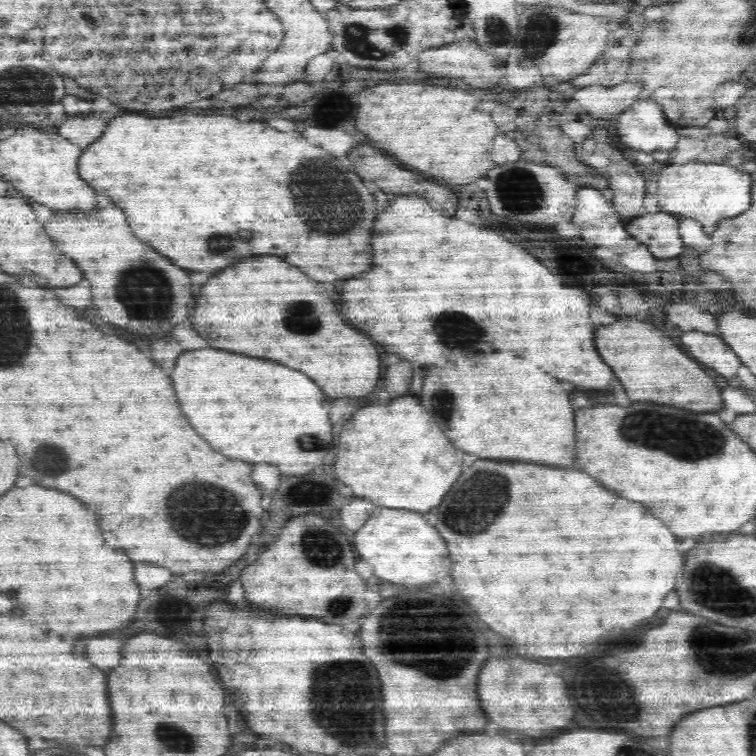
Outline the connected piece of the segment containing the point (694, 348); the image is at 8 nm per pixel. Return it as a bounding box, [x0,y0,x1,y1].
[682,332,744,376]

